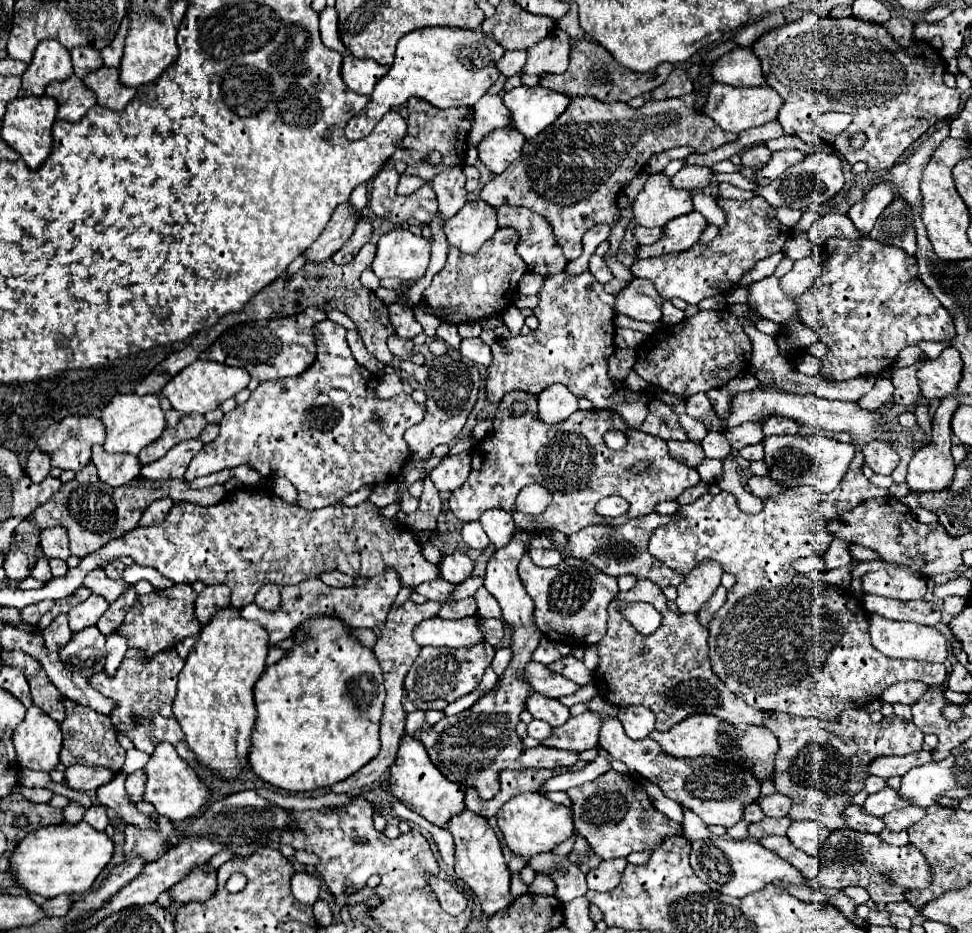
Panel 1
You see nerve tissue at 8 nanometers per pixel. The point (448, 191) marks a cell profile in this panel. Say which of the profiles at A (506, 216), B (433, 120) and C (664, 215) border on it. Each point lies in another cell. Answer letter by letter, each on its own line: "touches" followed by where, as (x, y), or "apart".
A: apart
B: touches (446, 169)
C: apart

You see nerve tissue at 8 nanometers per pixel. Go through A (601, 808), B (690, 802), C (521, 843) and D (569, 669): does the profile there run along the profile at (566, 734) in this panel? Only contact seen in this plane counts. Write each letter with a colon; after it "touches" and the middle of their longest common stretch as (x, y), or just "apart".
A: apart
B: touches (599, 731)
C: apart
D: apart

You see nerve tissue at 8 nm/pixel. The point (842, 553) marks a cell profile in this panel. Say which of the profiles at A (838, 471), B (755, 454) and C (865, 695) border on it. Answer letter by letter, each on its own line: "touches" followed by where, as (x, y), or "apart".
A: apart
B: apart
C: touches (828, 548)

